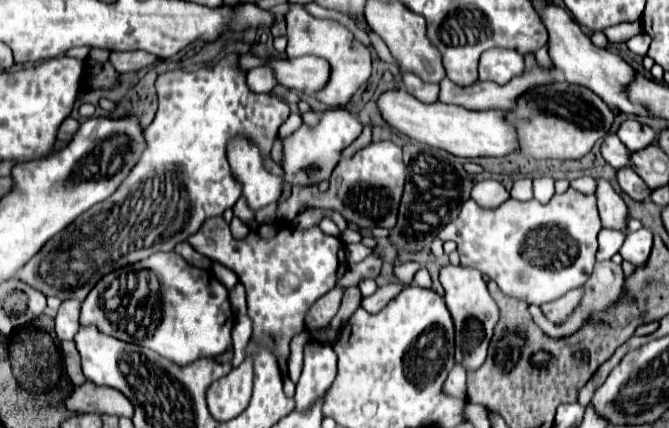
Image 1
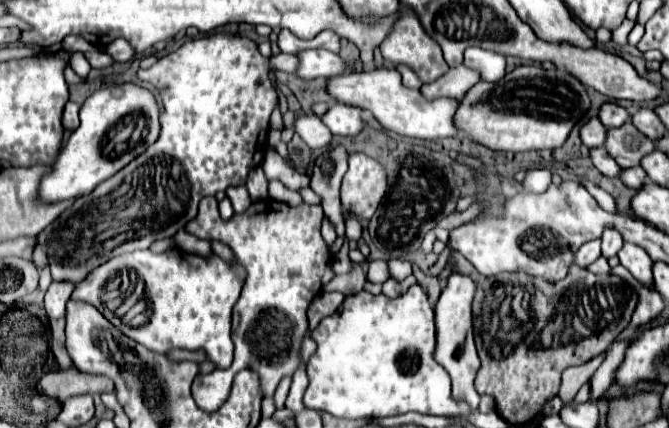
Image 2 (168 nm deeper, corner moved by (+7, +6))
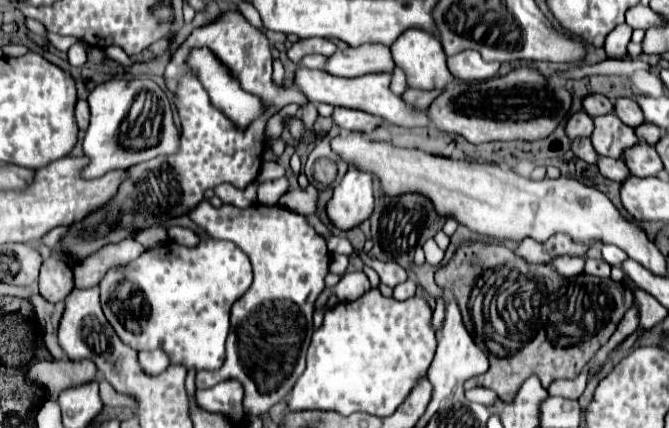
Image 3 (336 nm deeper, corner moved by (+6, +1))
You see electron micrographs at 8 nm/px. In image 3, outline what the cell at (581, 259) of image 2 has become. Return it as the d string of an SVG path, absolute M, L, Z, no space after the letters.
M562 256L562 258L556 258L554 260L554 268L562 274L562 276L578 276L584 272L584 262L586 262L586 256Z

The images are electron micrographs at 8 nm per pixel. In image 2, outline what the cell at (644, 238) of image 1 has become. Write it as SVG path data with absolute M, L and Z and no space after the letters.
M625 243L623 249L619 251L619 261L625 269L629 269L629 273L637 281L641 281L647 287L653 285L653 273L651 273L653 261L645 253L645 249L641 249L639 245L633 245L633 243Z

